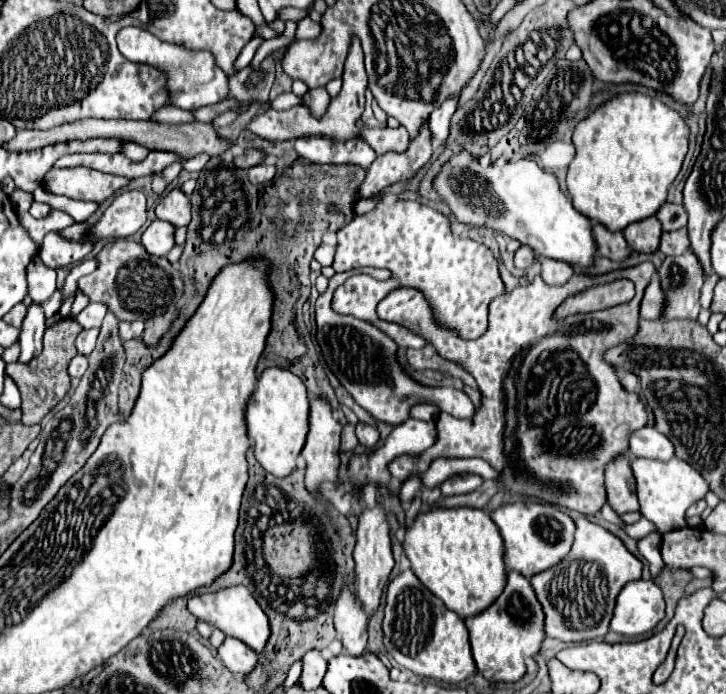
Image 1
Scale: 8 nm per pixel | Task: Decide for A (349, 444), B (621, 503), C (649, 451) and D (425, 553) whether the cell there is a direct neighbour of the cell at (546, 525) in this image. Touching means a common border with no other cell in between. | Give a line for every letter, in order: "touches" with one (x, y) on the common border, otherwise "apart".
A: apart
B: apart
C: apart
D: touches (501, 538)

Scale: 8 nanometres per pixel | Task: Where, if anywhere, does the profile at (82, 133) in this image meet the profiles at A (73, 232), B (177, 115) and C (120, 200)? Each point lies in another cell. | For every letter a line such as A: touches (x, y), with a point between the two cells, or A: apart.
A: apart
B: touches (170, 122)
C: apart

